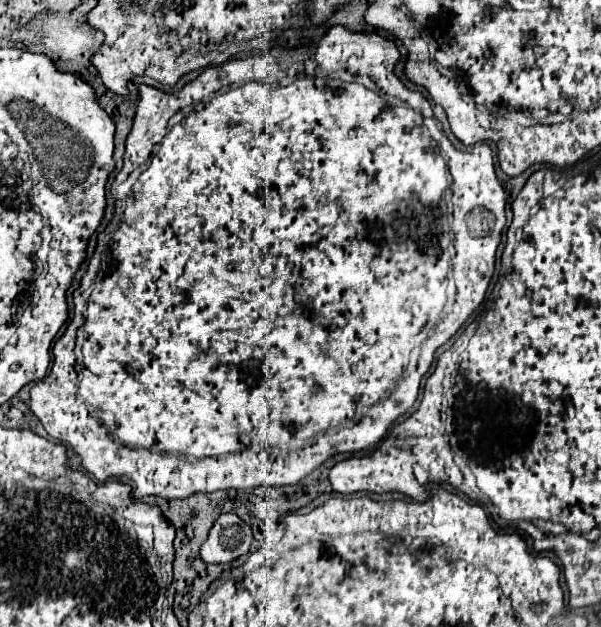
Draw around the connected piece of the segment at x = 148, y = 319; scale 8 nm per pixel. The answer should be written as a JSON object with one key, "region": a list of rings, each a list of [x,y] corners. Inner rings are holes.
{"region":[[[334,26],[334,28],[330,28],[330,30],[328,30],[328,32],[326,32],[326,34],[324,34],[324,36],[322,36],[322,38],[320,38],[320,39],[319,39],[319,40],[318,40],[318,41],[316,41],[316,42],[314,42],[314,44],[306,44],[306,45],[304,45],[304,44],[300,44],[300,45],[298,45],[298,47],[296,47],[296,48],[292,48],[292,49],[291,49],[291,48],[290,48],[290,47],[287,47],[287,46],[286,46],[286,45],[285,45],[285,44],[283,44],[283,43],[282,43],[282,44],[278,44],[278,45],[276,45],[276,46],[275,46],[275,47],[273,47],[273,48],[272,48],[272,49],[271,49],[271,50],[270,50],[270,54],[261,54],[261,55],[253,55],[253,56],[250,56],[250,58],[246,58],[246,60],[234,60],[234,62],[226,62],[226,64],[222,64],[222,66],[220,66],[220,68],[218,68],[218,66],[210,66],[210,68],[206,68],[206,70],[204,70],[204,72],[202,72],[202,74],[200,74],[200,76],[198,76],[198,78],[196,78],[196,80],[194,80],[194,82],[190,82],[190,84],[186,84],[186,86],[184,86],[184,88],[182,88],[182,90],[180,90],[180,92],[176,92],[176,94],[166,94],[166,92],[162,92],[162,90],[158,90],[158,88],[152,88],[152,86],[146,86],[146,84],[140,84],[140,86],[138,86],[138,90],[140,90],[140,102],[138,102],[138,108],[136,108],[136,118],[134,118],[134,126],[132,126],[132,130],[130,130],[130,134],[128,134],[128,140],[126,140],[126,154],[124,154],[124,156],[123,156],[123,167],[122,167],[122,169],[121,169],[121,171],[120,171],[120,172],[119,172],[119,173],[118,173],[118,174],[117,174],[117,176],[116,176],[116,178],[115,178],[115,180],[114,180],[114,183],[113,183],[113,184],[112,184],[112,185],[118,185],[118,184],[121,184],[121,183],[123,183],[123,182],[125,182],[125,181],[126,181],[126,180],[127,180],[127,178],[128,178],[128,177],[129,177],[129,175],[130,175],[130,174],[131,174],[131,173],[132,173],[132,171],[133,171],[133,170],[134,170],[134,169],[135,169],[135,168],[136,168],[136,166],[142,166],[142,164],[146,164],[146,162],[148,162],[148,164],[146,164],[146,166],[144,166],[144,170],[142,170],[142,174],[140,174],[140,176],[138,176],[138,180],[136,180],[136,182],[134,182],[134,186],[132,186],[132,190],[130,190],[130,196],[128,196],[128,198],[126,198],[126,206],[124,206],[124,212],[122,212],[122,216],[120,216],[120,220],[118,220],[118,212],[116,212],[116,216],[114,216],[114,220],[112,220],[112,222],[110,222],[110,224],[108,224],[108,226],[106,226],[106,230],[104,230],[104,232],[102,232],[102,234],[100,234],[100,236],[98,236],[98,245],[97,245],[97,247],[96,247],[96,249],[95,249],[95,252],[94,252],[94,254],[93,254],[93,256],[92,256],[92,258],[91,258],[91,259],[90,259],[90,261],[89,261],[89,264],[88,264],[88,269],[87,269],[87,272],[86,272],[86,273],[85,273],[85,275],[84,275],[84,276],[83,276],[83,278],[82,278],[82,280],[81,280],[81,284],[80,284],[80,286],[79,286],[79,287],[78,287],[78,288],[77,288],[77,289],[76,289],[76,290],[75,290],[75,292],[74,292],[74,294],[73,294],[73,302],[74,302],[74,308],[86,308],[86,309],[85,309],[85,312],[84,312],[84,315],[85,315],[85,316],[83,316],[83,315],[82,315],[82,314],[81,314],[81,313],[79,313],[79,312],[78,312],[78,313],[75,313],[75,314],[74,314],[74,317],[73,317],[73,318],[72,318],[72,320],[70,320],[70,324],[68,324],[68,326],[66,326],[66,332],[64,332],[64,334],[62,334],[62,336],[60,336],[60,338],[58,338],[58,342],[56,342],[56,344],[54,344],[54,362],[52,362],[52,368],[50,368],[50,372],[48,372],[48,374],[46,374],[46,376],[44,376],[44,378],[42,378],[42,380],[40,380],[40,382],[36,382],[36,384],[34,384],[34,388],[32,388],[32,390],[30,390],[30,410],[32,410],[32,412],[34,412],[34,416],[36,416],[36,418],[38,418],[38,420],[40,420],[40,422],[42,422],[42,426],[44,426],[44,430],[46,430],[46,432],[48,432],[48,436],[50,436],[50,438],[54,438],[54,440],[58,440],[58,442],[62,442],[62,444],[70,444],[70,446],[72,446],[72,450],[74,450],[74,452],[76,452],[76,454],[78,454],[78,456],[80,456],[80,458],[82,458],[82,466],[84,466],[84,468],[86,468],[86,470],[88,470],[88,472],[90,472],[90,474],[92,474],[92,476],[94,476],[94,478],[96,478],[96,480],[100,480],[100,482],[104,482],[104,480],[106,480],[106,478],[112,478],[112,476],[130,476],[130,480],[132,480],[132,482],[134,482],[134,496],[136,496],[136,498],[142,498],[142,496],[150,496],[150,494],[154,494],[154,496],[162,496],[162,498],[170,498],[170,500],[172,500],[172,498],[186,498],[186,496],[190,496],[190,494],[196,494],[196,492],[216,492],[216,490],[226,490],[226,488],[236,488],[236,490],[238,490],[238,488],[254,488],[254,486],[260,486],[260,484],[272,484],[272,486],[288,486],[288,484],[298,484],[298,482],[300,482],[300,480],[302,480],[302,478],[304,478],[304,476],[306,476],[306,474],[310,474],[310,472],[312,472],[312,470],[316,470],[316,468],[318,468],[318,466],[320,466],[320,464],[324,464],[324,462],[326,462],[326,460],[328,460],[328,458],[332,458],[332,456],[336,456],[336,454],[344,454],[344,452],[358,452],[358,450],[364,450],[364,448],[370,448],[370,446],[374,446],[374,444],[378,444],[378,442],[380,442],[380,440],[382,440],[382,436],[384,436],[384,434],[386,434],[386,432],[388,432],[388,428],[390,428],[390,426],[392,426],[392,422],[394,422],[394,420],[396,420],[396,418],[400,418],[400,416],[402,416],[402,414],[404,414],[404,412],[406,412],[406,410],[408,410],[408,408],[410,408],[410,406],[412,406],[412,404],[414,404],[414,400],[416,400],[416,396],[418,396],[418,388],[420,388],[420,380],[422,380],[422,376],[424,376],[424,374],[426,374],[426,372],[428,372],[428,368],[430,368],[430,367],[431,367],[431,365],[432,365],[432,364],[433,364],[433,361],[434,361],[434,354],[435,354],[435,352],[436,352],[436,350],[437,350],[437,349],[438,349],[438,348],[439,348],[439,347],[441,347],[441,346],[442,346],[442,345],[444,345],[444,344],[445,344],[445,343],[446,343],[446,342],[447,342],[447,341],[448,341],[448,340],[449,340],[449,339],[450,339],[450,338],[451,338],[451,337],[452,337],[452,336],[453,336],[453,335],[454,335],[454,334],[455,334],[455,333],[456,333],[456,332],[457,332],[457,331],[458,331],[458,329],[460,329],[460,328],[461,328],[461,327],[462,327],[462,326],[463,326],[463,325],[464,325],[464,322],[466,322],[466,320],[468,320],[468,318],[470,318],[470,316],[472,316],[472,312],[474,312],[474,310],[476,310],[476,308],[478,308],[478,306],[480,306],[480,302],[482,302],[482,300],[484,300],[484,296],[486,296],[486,290],[488,290],[488,284],[490,284],[490,278],[492,278],[492,274],[494,274],[494,262],[496,262],[496,250],[498,250],[498,244],[500,244],[500,236],[502,236],[502,228],[504,228],[504,224],[506,224],[506,214],[504,214],[504,206],[506,206],[506,192],[504,192],[504,188],[502,188],[502,186],[500,186],[500,182],[498,182],[498,178],[496,178],[496,174],[494,174],[494,148],[492,148],[492,146],[490,146],[490,144],[488,144],[488,142],[480,142],[480,144],[474,144],[474,146],[470,146],[470,148],[464,148],[464,150],[456,150],[456,148],[454,148],[454,146],[452,146],[452,144],[450,144],[450,140],[448,140],[448,138],[446,138],[446,136],[442,136],[442,140],[440,140],[440,148],[438,148],[438,144],[436,144],[436,142],[434,142],[434,140],[432,140],[432,138],[430,138],[430,134],[428,134],[428,128],[426,128],[426,126],[424,126],[424,122],[422,122],[422,120],[424,120],[424,118],[423,118],[423,116],[429,116],[429,117],[431,117],[431,118],[434,118],[434,119],[435,119],[435,117],[434,117],[434,115],[433,115],[433,111],[432,111],[432,107],[431,107],[431,104],[430,104],[430,102],[429,102],[429,101],[428,101],[428,100],[427,100],[427,99],[425,99],[425,98],[422,98],[422,94],[420,94],[420,92],[412,92],[412,90],[408,90],[408,88],[406,88],[406,86],[404,86],[404,82],[402,82],[402,80],[400,80],[400,78],[398,78],[398,76],[396,76],[396,74],[394,74],[394,64],[396,64],[396,62],[398,62],[398,60],[400,60],[400,52],[398,52],[398,48],[396,48],[396,44],[394,44],[394,40],[390,40],[390,38],[382,38],[382,36],[376,36],[376,34],[356,34],[356,32],[350,32],[350,30],[346,30],[346,28],[342,28],[342,26]],[[222,86],[228,86],[228,90],[226,90],[226,92],[220,92],[220,94],[216,94],[216,96],[210,96],[210,98],[212,98],[212,100],[208,100],[208,94],[214,94],[214,92],[218,92],[218,90],[220,90],[220,88],[222,88]],[[178,110],[182,110],[182,112],[180,112],[180,116],[178,116],[178,118],[182,118],[182,120],[178,120],[178,122],[174,122],[174,120],[172,120],[172,124],[168,124],[168,120],[170,120],[170,118],[172,118],[172,116],[174,116],[174,114],[176,114],[176,112],[178,112]],[[448,170],[450,170],[450,176],[452,176],[452,182],[450,182],[450,194],[452,194],[452,196],[450,196],[450,200],[452,200],[452,204],[454,204],[454,212],[452,212],[452,216],[454,216],[454,222],[452,222],[452,232],[454,232],[454,246],[453,246],[453,243],[452,243],[452,239],[451,239],[451,237],[450,237],[450,236],[449,236],[449,235],[448,235],[448,233],[446,233],[446,232],[448,232],[448,222],[446,222],[446,202],[444,202],[444,194],[446,194],[446,188],[448,188]]]}

